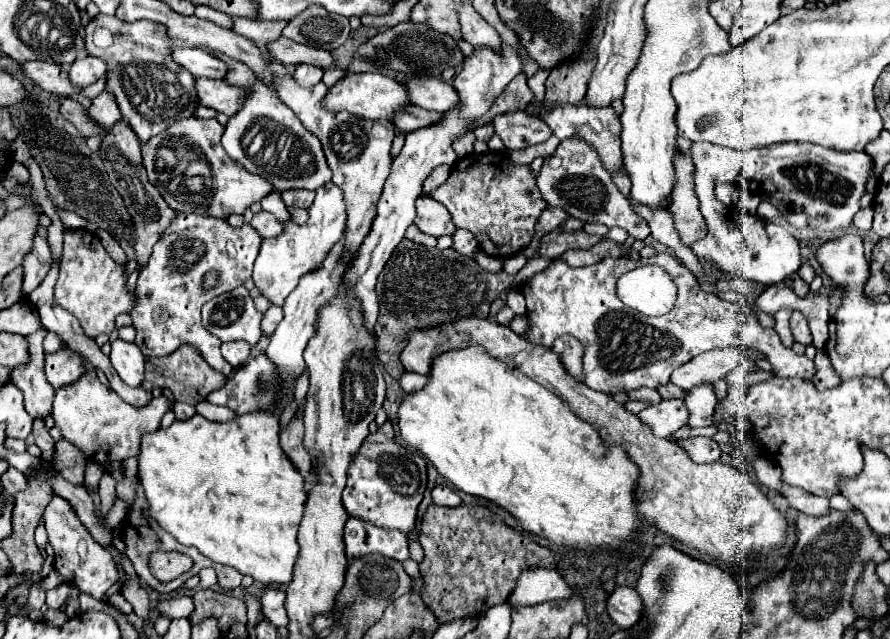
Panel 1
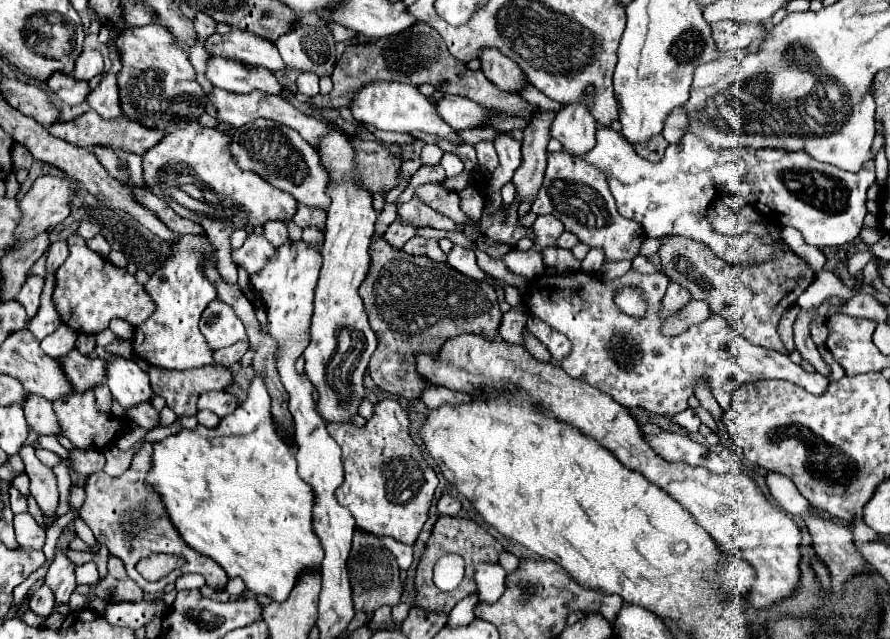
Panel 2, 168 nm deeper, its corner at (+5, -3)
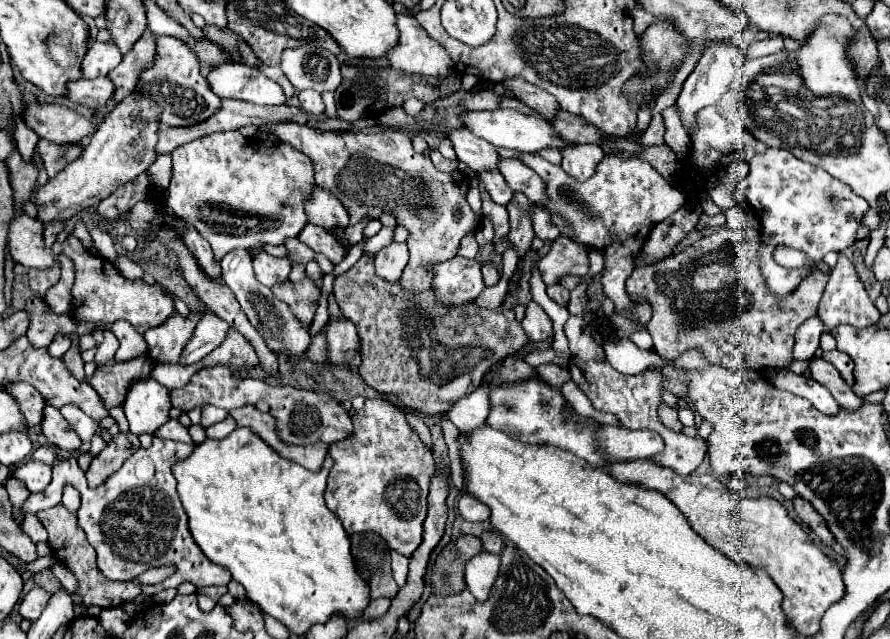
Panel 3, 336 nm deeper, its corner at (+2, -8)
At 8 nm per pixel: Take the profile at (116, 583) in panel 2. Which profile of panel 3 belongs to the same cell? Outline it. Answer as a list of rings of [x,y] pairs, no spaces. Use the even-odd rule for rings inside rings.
[[[57,504],[53,508],[37,512],[37,518],[41,520],[41,524],[45,526],[47,534],[49,534],[49,548],[53,552],[53,556],[57,558],[57,562],[61,562],[63,566],[67,566],[75,578],[77,578],[77,592],[83,598],[85,606],[99,606],[99,608],[113,608],[113,606],[121,606],[131,602],[135,596],[141,594],[141,588],[137,586],[137,582],[113,582],[109,578],[105,578],[97,564],[95,564],[95,550],[93,546],[87,542],[85,532],[77,526],[77,516],[73,512],[67,512],[67,508],[63,504]]]

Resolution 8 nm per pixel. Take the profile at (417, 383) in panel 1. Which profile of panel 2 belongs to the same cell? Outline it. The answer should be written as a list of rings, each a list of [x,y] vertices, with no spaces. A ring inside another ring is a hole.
[[[428,385],[420,399],[424,401],[424,405],[428,409],[434,409],[434,407],[440,407],[444,403],[464,403],[464,401],[470,401],[470,395],[462,393],[462,391],[450,391],[446,387],[434,387],[434,385]]]

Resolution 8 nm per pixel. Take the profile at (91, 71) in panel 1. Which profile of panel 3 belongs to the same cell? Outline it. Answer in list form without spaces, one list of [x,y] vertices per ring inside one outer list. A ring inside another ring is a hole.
[[[93,42],[89,52],[83,58],[81,70],[85,78],[99,78],[99,76],[107,76],[115,66],[119,66],[123,54],[117,50],[117,46],[113,42]]]

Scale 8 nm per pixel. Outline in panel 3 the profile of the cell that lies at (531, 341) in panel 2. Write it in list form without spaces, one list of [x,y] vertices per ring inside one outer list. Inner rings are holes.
[[[543,364],[537,368],[537,374],[549,384],[549,386],[555,386],[555,388],[561,388],[567,380],[571,380],[571,374],[555,364]]]

